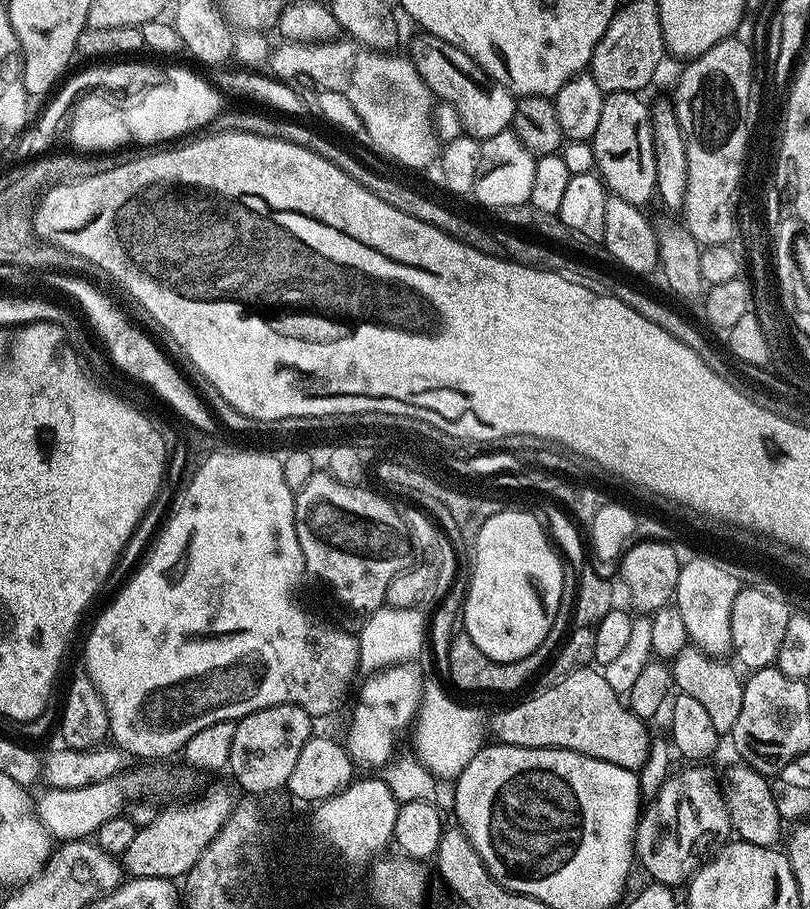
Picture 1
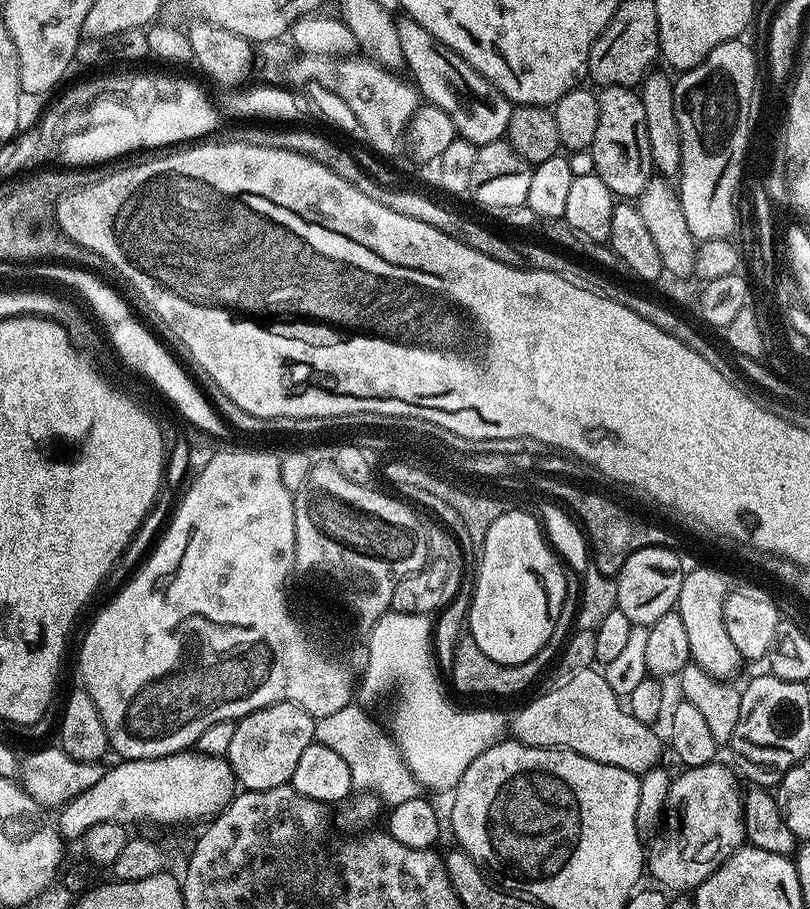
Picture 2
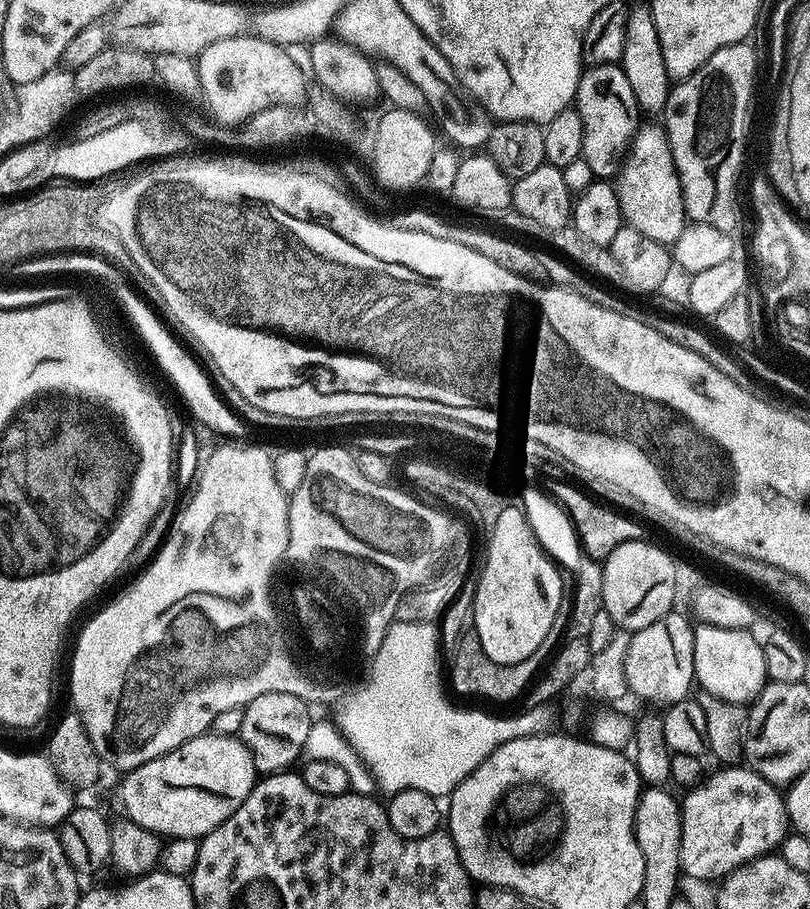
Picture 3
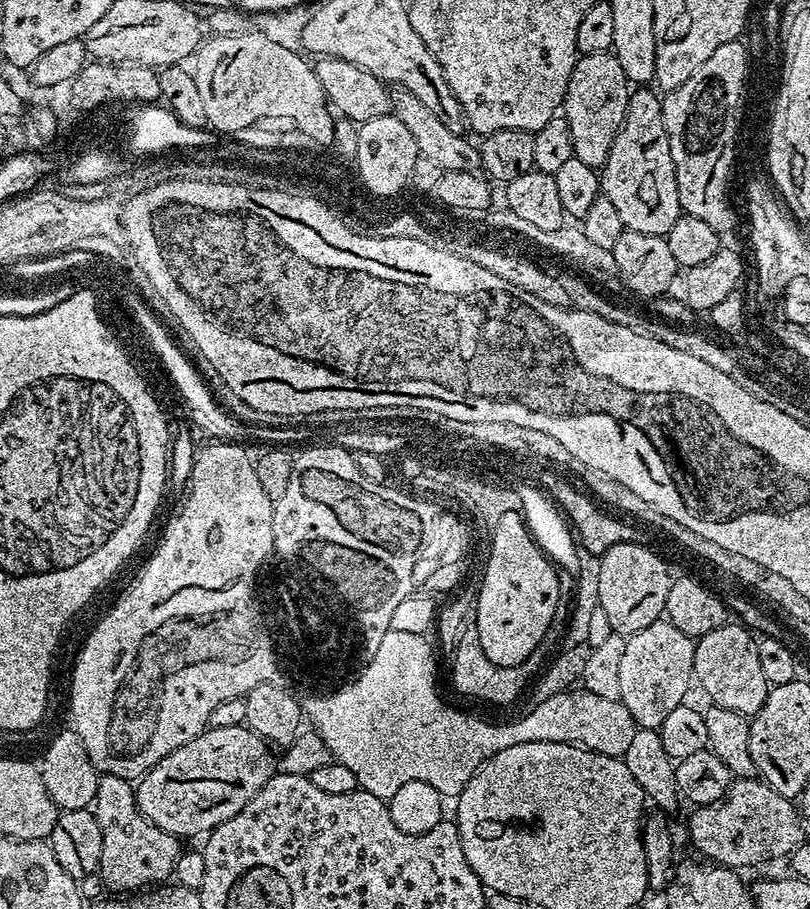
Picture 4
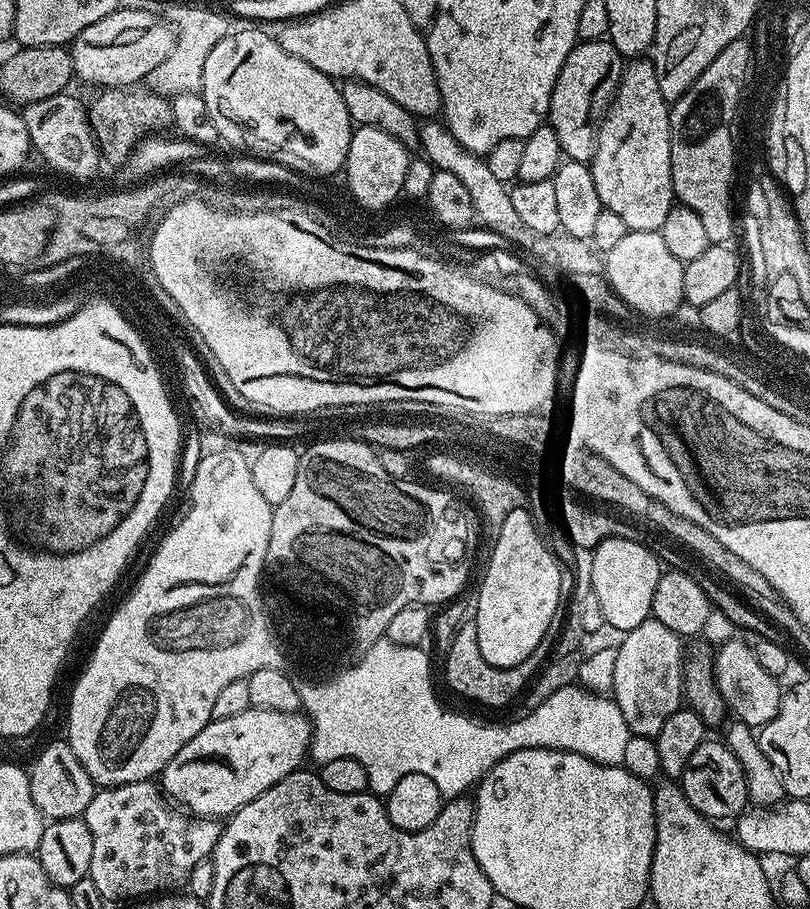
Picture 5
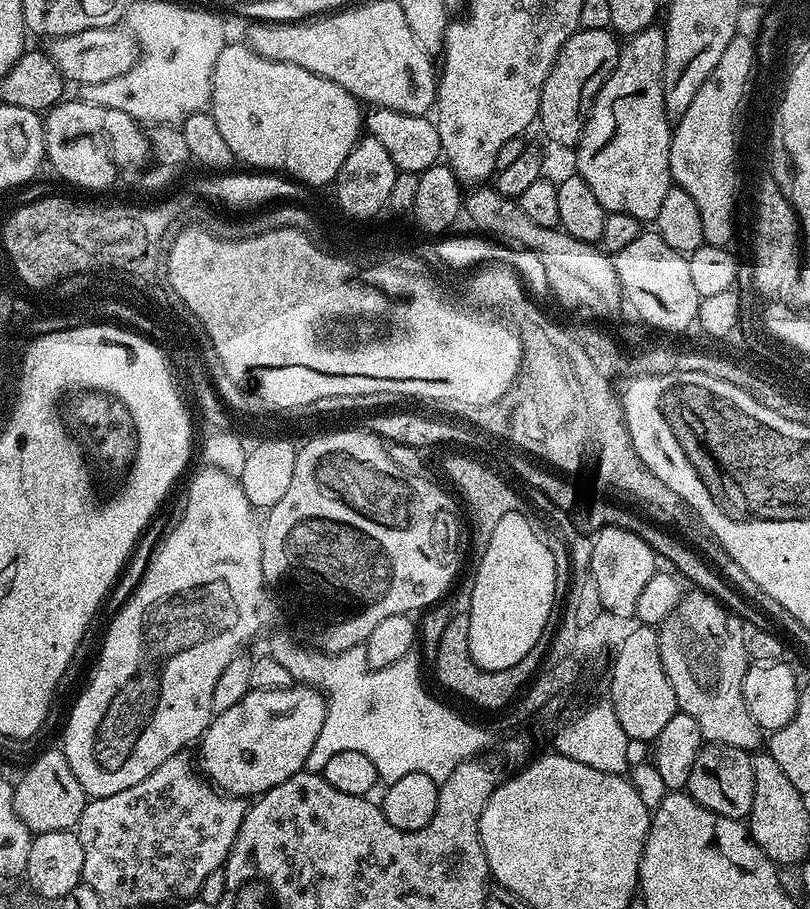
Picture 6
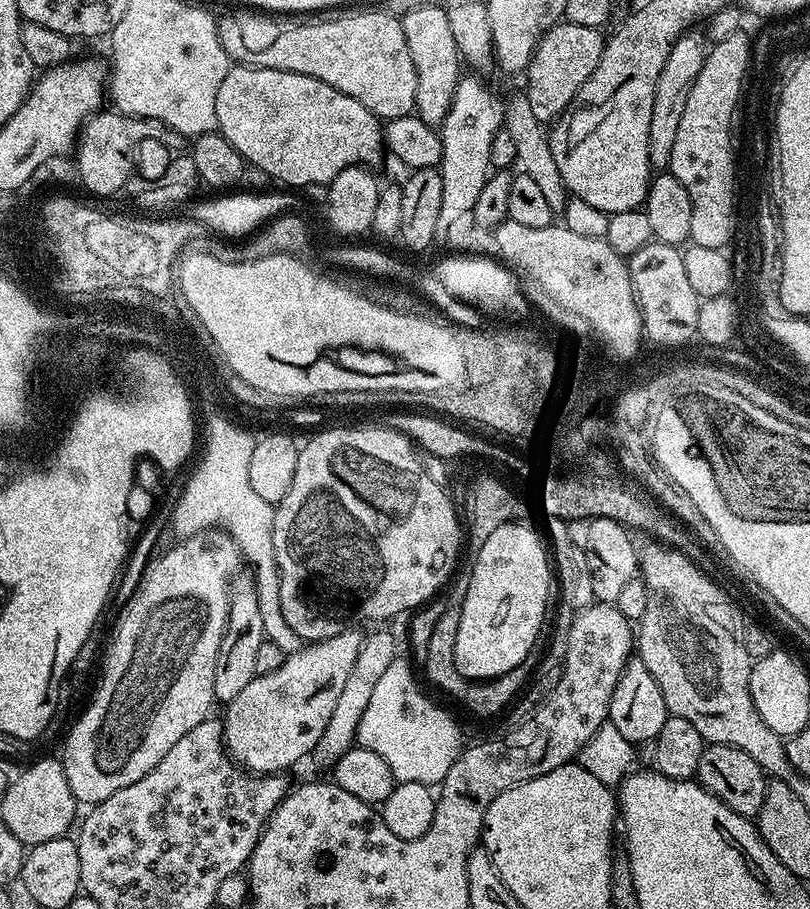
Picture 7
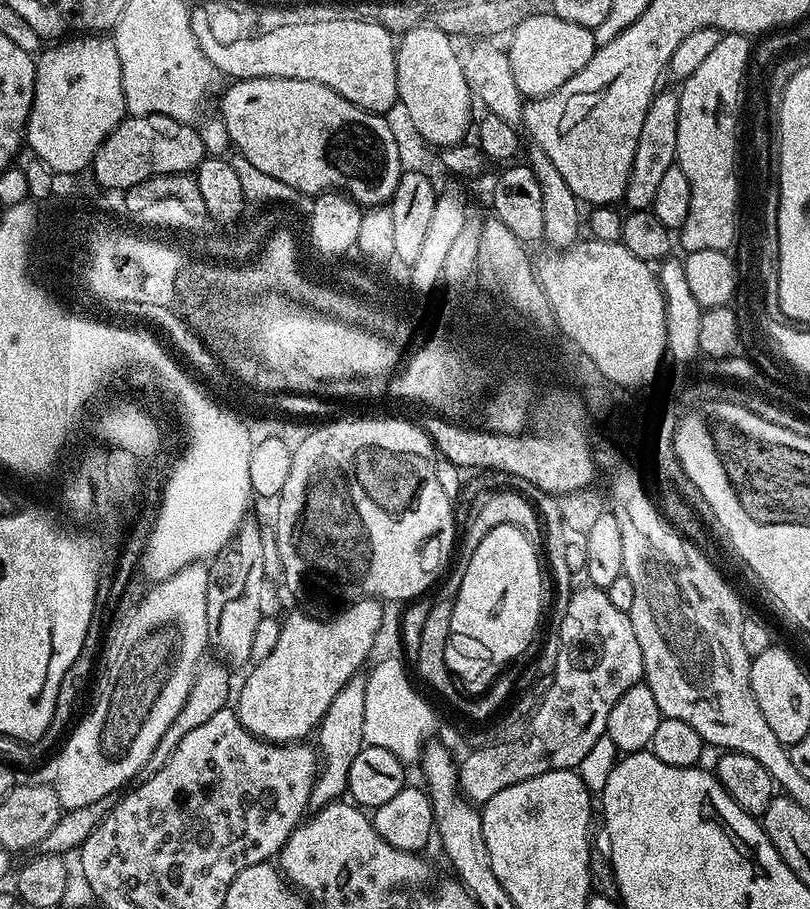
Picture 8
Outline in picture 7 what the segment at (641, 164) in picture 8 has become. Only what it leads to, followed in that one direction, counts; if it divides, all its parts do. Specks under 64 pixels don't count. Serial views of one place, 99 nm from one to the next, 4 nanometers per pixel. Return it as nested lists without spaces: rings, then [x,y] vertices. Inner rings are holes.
[[[689,30],[679,36],[666,58],[666,66],[662,66],[662,74],[658,74],[658,86],[654,90],[654,110],[650,114],[650,146],[652,147],[652,166],[656,170],[668,168],[670,150],[674,150],[674,138],[678,134],[678,121],[682,118],[682,110],[686,110],[686,98],[690,98],[690,86],[694,86],[694,78],[704,65],[708,56],[703,31]]]

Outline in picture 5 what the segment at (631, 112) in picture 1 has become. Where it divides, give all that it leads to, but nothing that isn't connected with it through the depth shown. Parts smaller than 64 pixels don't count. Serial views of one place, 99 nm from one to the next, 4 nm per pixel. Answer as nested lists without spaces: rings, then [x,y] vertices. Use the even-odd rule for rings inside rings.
[[[607,38],[577,43],[570,50],[566,62],[562,62],[562,70],[558,70],[558,78],[550,94],[546,123],[558,136],[558,146],[567,159],[584,164],[591,161],[596,149],[596,108],[604,110],[612,103],[625,67],[620,52]]]

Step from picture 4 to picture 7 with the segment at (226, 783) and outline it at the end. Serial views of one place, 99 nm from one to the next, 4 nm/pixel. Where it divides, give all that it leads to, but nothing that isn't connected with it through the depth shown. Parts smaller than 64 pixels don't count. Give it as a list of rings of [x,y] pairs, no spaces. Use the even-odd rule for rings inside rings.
[[[349,630],[334,638],[305,643],[296,652],[287,653],[278,670],[255,676],[250,686],[244,687],[242,694],[226,705],[222,715],[224,747],[241,768],[257,774],[284,774],[303,756],[311,757],[315,753],[318,738],[322,738],[322,730],[326,730],[330,714],[334,714],[334,706],[342,695],[342,686],[346,686],[346,678],[354,667],[354,658],[358,658],[362,639],[358,633]]]

